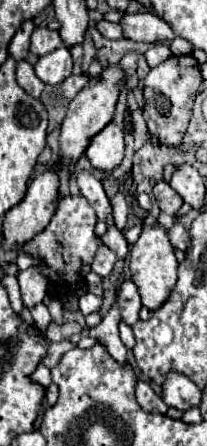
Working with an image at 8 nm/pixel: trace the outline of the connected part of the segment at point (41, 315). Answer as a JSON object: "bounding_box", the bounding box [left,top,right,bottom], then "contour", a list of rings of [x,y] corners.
{"bounding_box":[31,304,51,332],"contour":[[[37,304],[37,306],[31,310],[31,316],[33,316],[35,328],[37,328],[39,332],[45,332],[47,326],[51,324],[51,314],[49,314],[49,310],[47,310],[45,304]]]}

